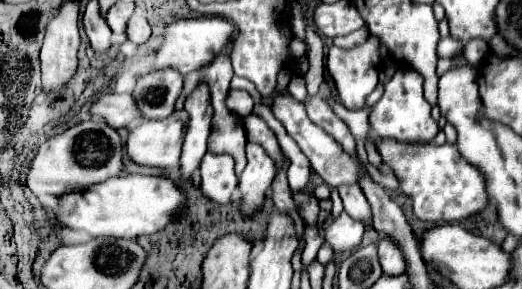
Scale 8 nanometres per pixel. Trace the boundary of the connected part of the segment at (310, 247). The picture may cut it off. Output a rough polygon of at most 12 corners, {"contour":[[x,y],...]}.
{"contour":[[306,226],[304,266],[316,258],[324,242],[322,228]]}

